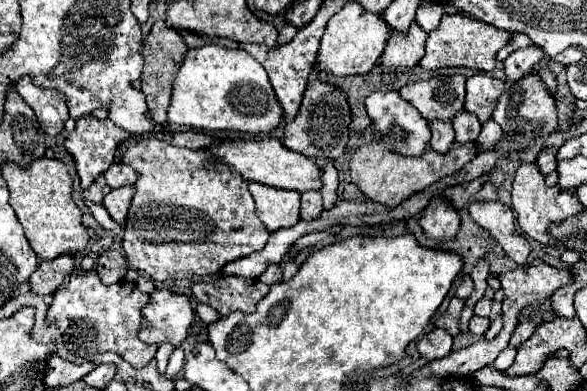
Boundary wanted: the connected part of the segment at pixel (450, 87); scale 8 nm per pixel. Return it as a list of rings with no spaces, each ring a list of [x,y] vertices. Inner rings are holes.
[[[437,76],[403,86],[399,96],[407,100],[425,120],[451,122],[455,112],[463,110],[465,76]]]

